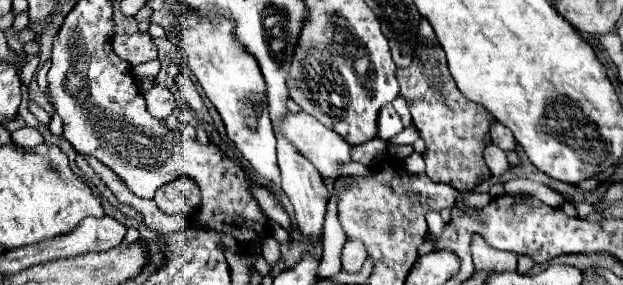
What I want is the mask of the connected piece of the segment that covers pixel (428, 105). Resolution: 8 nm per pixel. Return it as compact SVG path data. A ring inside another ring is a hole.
M428 20L420 22L418 46L414 50L412 64L408 68L398 68L396 76L400 82L400 94L410 104L414 126L426 142L426 176L434 182L446 182L460 192L474 190L480 176L488 180L492 174L484 164L482 152L490 144L488 124L492 122L492 114L480 104L472 104L472 100L466 100L466 96L458 92L458 86L448 72L444 50L438 44Z

